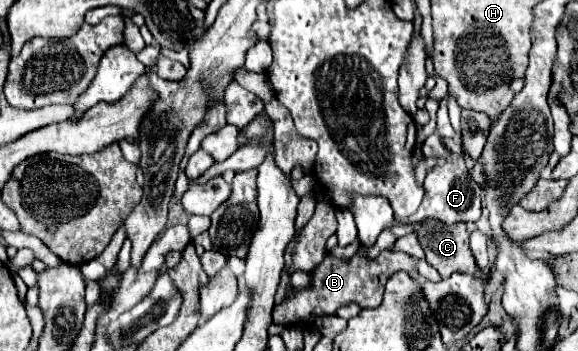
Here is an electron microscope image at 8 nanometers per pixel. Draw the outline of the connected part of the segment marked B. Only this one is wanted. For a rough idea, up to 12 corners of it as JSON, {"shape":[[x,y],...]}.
{"shape":[[383,250],[351,262],[331,254],[311,286],[275,306],[277,324],[313,328],[341,304],[377,308],[385,278],[415,258]]}

